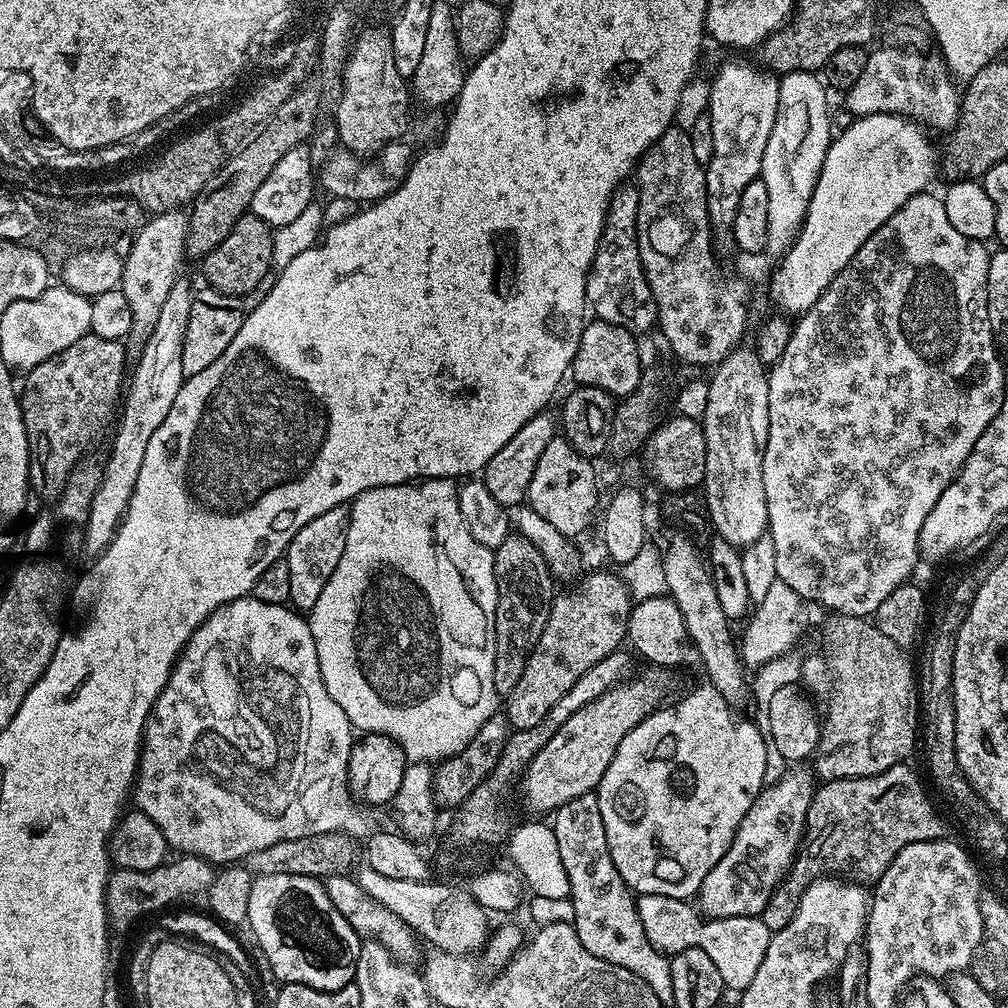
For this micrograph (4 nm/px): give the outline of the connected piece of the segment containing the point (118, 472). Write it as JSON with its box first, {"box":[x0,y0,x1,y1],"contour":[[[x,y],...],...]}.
{"box":[82,278,194,557],"contour":[[[179,278],[174,282],[159,313],[154,332],[140,358],[135,361],[136,369],[133,372],[131,369],[122,396],[122,407],[110,436],[112,449],[108,452],[108,461],[102,464],[100,485],[82,525],[82,540],[84,536],[84,548],[89,552],[89,557],[99,556],[114,538],[134,494],[134,482],[138,482],[138,470],[142,470],[142,458],[146,458],[146,446],[150,446],[154,430],[166,422],[166,414],[170,414],[170,406],[174,406],[174,398],[178,398],[178,390],[182,390],[184,385],[186,378],[182,374],[182,342],[186,338],[186,322],[190,322],[193,295],[194,287],[190,281]]]}

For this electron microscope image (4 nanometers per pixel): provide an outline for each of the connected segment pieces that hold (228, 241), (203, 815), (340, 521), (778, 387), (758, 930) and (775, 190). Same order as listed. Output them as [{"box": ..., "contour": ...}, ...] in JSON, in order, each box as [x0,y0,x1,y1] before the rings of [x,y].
[{"box":[201,212,273,297],"contour":[[[251,212],[244,213],[224,239],[205,253],[201,261],[204,282],[217,292],[243,297],[272,267],[272,237],[273,231],[268,224]]]},{"box":[134,594,374,866],"contour":[[[249,594],[240,596],[236,600],[223,604],[218,610],[214,610],[214,614],[208,616],[206,622],[202,622],[202,626],[198,626],[198,630],[194,630],[194,634],[188,640],[188,645],[184,647],[176,660],[176,665],[172,668],[172,673],[168,679],[168,685],[162,690],[162,694],[156,699],[156,705],[153,706],[151,714],[148,716],[148,723],[144,725],[144,743],[140,750],[140,766],[136,774],[136,782],[134,785],[134,804],[139,811],[145,812],[160,828],[169,845],[177,853],[189,854],[191,856],[201,856],[213,866],[232,866],[237,862],[243,861],[245,857],[254,854],[255,851],[264,850],[268,846],[274,846],[278,842],[286,842],[287,839],[310,838],[312,835],[330,835],[332,833],[344,833],[345,836],[351,838],[364,838],[373,831],[374,825],[372,820],[363,812],[365,809],[361,807],[355,796],[348,788],[348,763],[350,762],[350,754],[354,743],[354,729],[350,721],[346,718],[346,714],[342,710],[342,706],[338,706],[338,702],[334,702],[334,698],[330,698],[330,694],[326,694],[326,686],[322,682],[322,674],[318,666],[318,656],[314,650],[314,640],[310,634],[310,626],[307,619],[294,611],[291,607],[283,604],[267,604],[256,599],[255,596]]]},{"box":[286,504,349,613],"contour":[[[343,504],[334,506],[334,510],[326,510],[326,514],[318,514],[288,544],[286,559],[290,570],[288,583],[288,604],[301,613],[311,613],[314,602],[322,594],[326,582],[330,582],[330,574],[334,574],[334,566],[338,566],[338,558],[342,558],[342,550],[346,550],[346,534],[348,533],[349,509]]]},{"box":[762,191,1006,617],"contour":[[[926,191],[907,200],[881,228],[874,230],[874,234],[870,234],[870,238],[860,247],[858,254],[854,254],[851,262],[836,275],[834,282],[830,282],[830,286],[820,295],[818,302],[814,302],[812,309],[803,313],[795,321],[785,352],[778,358],[776,364],[771,365],[768,372],[768,433],[762,454],[762,481],[765,487],[766,510],[768,511],[766,532],[774,542],[776,574],[778,579],[790,586],[805,601],[811,602],[813,605],[815,605],[814,603],[821,604],[822,607],[829,608],[830,611],[836,612],[835,614],[840,616],[871,617],[878,610],[878,606],[882,606],[882,602],[886,602],[886,598],[890,598],[892,591],[911,577],[908,575],[911,574],[912,567],[915,566],[916,560],[918,561],[920,556],[920,531],[922,530],[922,522],[926,522],[926,514],[930,514],[930,510],[934,510],[934,502],[938,502],[938,498],[942,498],[942,490],[946,490],[946,486],[950,486],[950,482],[959,474],[960,467],[966,462],[970,450],[974,450],[974,442],[978,442],[978,438],[982,438],[986,426],[990,426],[990,422],[998,414],[998,410],[1002,406],[1002,398],[1006,395],[1004,368],[1000,365],[999,358],[996,357],[996,340],[992,337],[994,325],[988,316],[986,286],[988,285],[989,249],[984,249],[987,247],[981,241],[971,240],[958,234],[958,230],[954,230],[954,226],[950,226],[950,218],[946,218],[946,206],[943,199],[939,195],[932,195],[931,191]]]},{"box":[635,895,771,992],"contour":[[[639,895],[635,899],[636,913],[652,946],[668,957],[688,948],[702,949],[713,959],[725,989],[742,992],[753,981],[755,970],[762,964],[771,932],[757,916],[738,915],[736,918],[711,917],[702,924],[699,911],[689,901],[665,895]]]},{"box":[759,72,834,253],"contour":[[[785,72],[780,76],[774,130],[770,130],[759,175],[766,182],[766,194],[770,194],[766,222],[769,253],[787,252],[806,218],[822,162],[826,162],[828,147],[834,139],[832,120],[828,117],[828,95],[825,81],[815,72]]]}]

